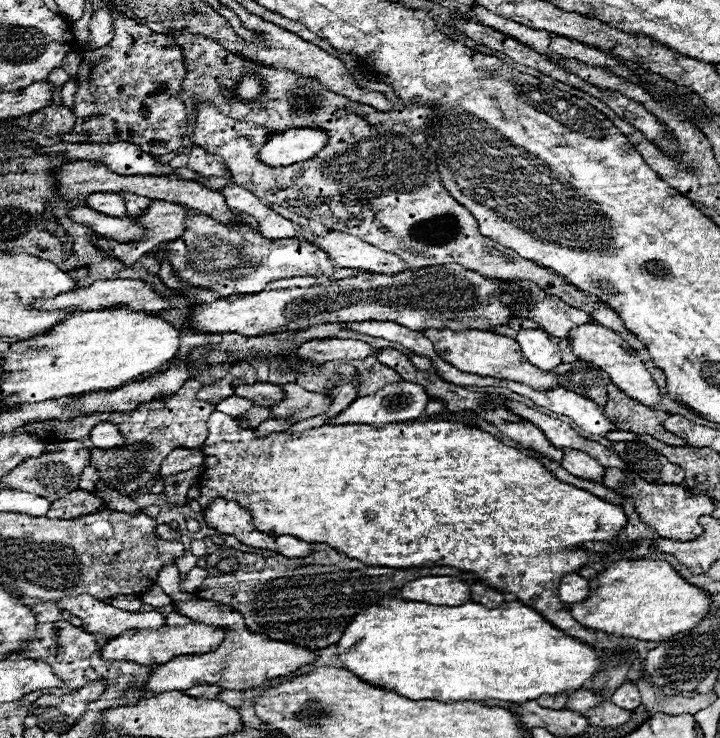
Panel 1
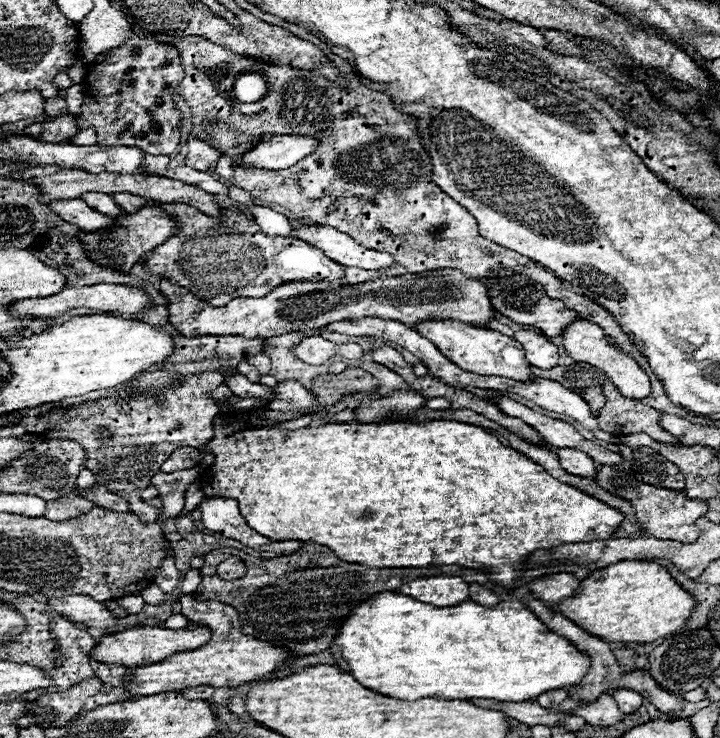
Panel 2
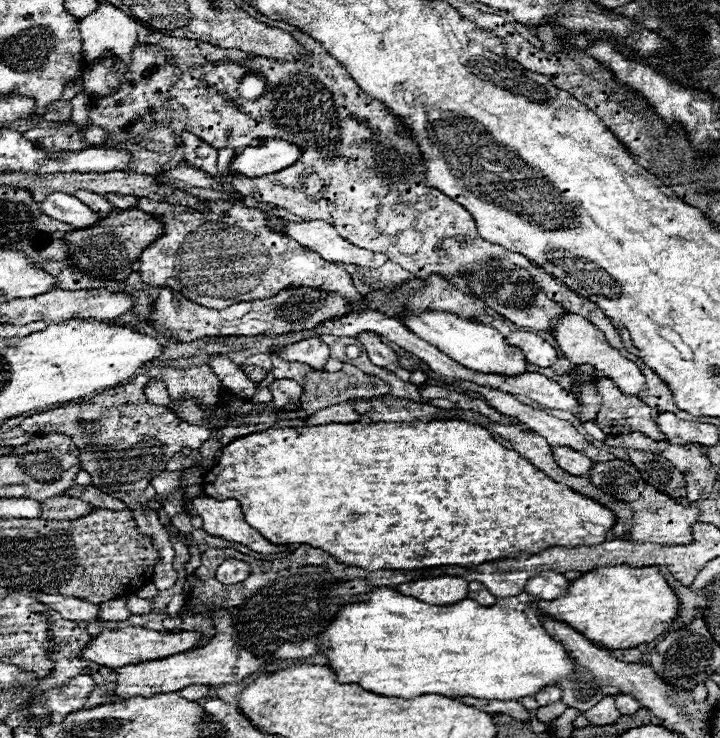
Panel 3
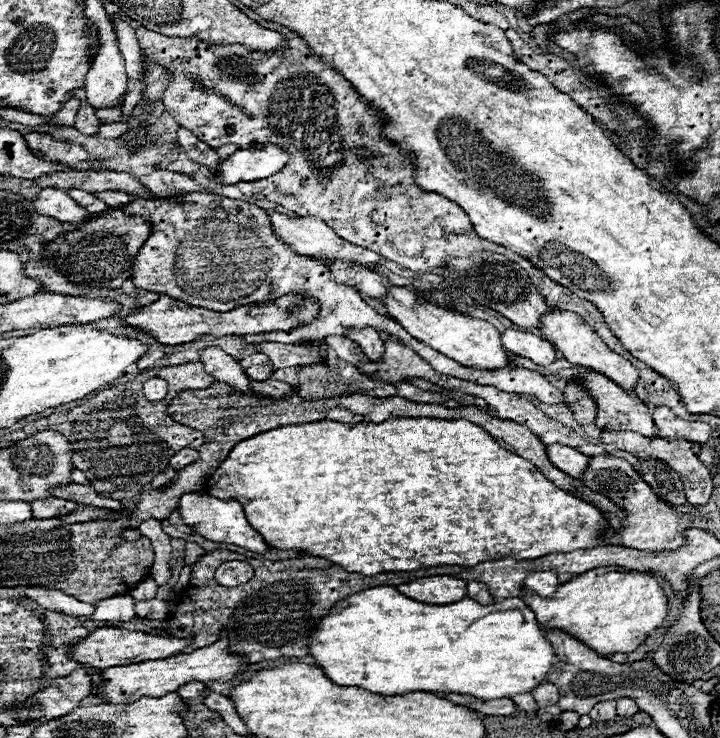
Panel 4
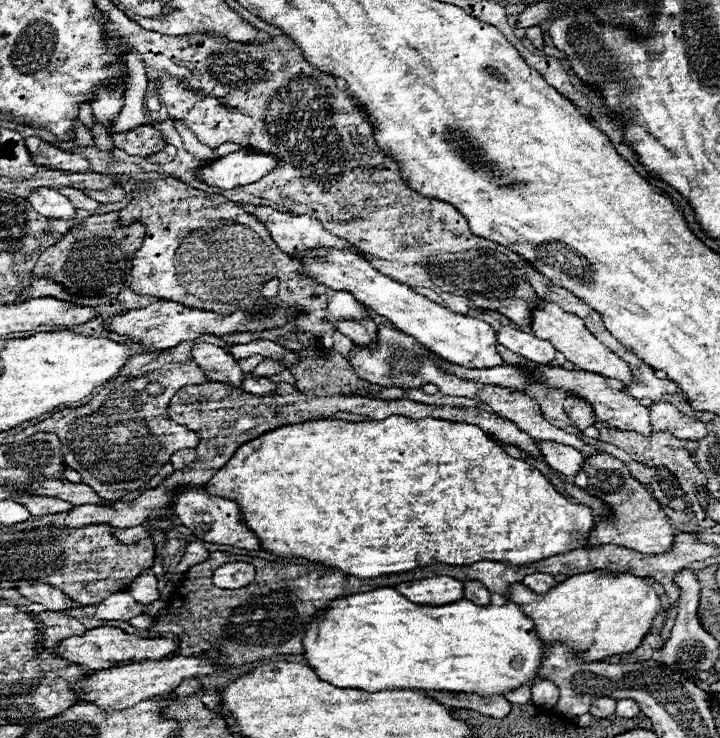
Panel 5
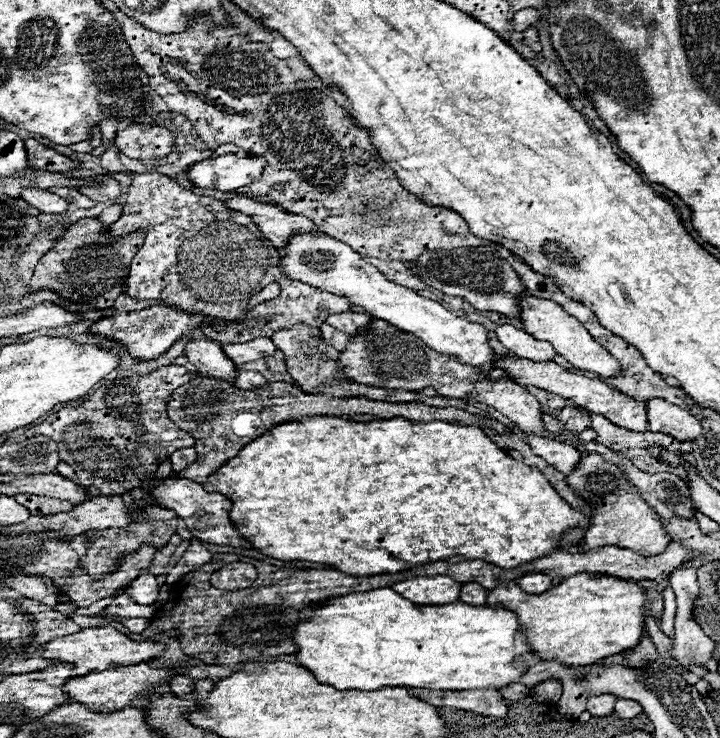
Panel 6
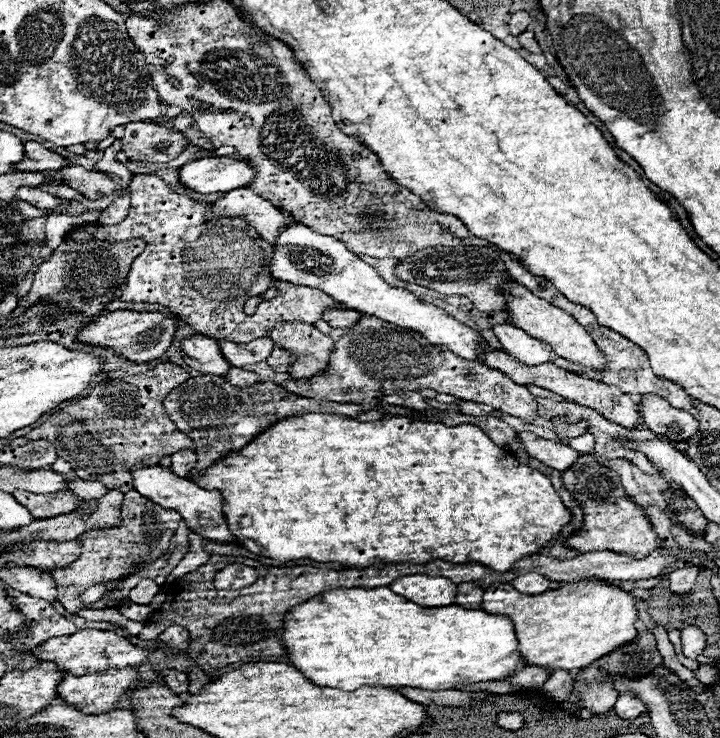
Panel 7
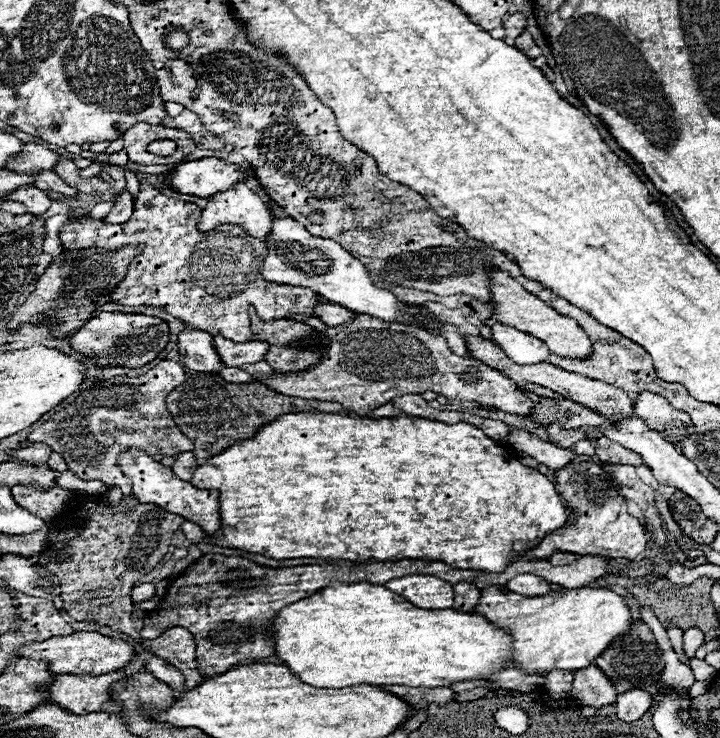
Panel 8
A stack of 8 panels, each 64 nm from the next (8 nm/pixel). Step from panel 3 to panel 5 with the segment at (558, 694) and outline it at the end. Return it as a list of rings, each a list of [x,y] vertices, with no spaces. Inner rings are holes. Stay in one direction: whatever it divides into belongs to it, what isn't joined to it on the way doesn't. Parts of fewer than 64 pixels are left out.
[[[541,680],[531,686],[532,702],[550,709],[558,702],[558,687],[550,680]]]

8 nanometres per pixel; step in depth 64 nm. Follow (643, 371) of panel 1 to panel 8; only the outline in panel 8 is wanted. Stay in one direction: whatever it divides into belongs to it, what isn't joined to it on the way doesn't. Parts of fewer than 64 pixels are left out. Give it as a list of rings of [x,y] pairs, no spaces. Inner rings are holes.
[[[504,270],[492,272],[492,308],[494,308],[496,320],[508,326],[514,326],[522,332],[528,332],[536,336],[538,340],[546,342],[552,354],[558,354],[562,358],[578,358],[578,360],[588,360],[592,356],[592,340],[576,324],[576,320],[556,312],[546,302],[542,302],[538,296],[532,296],[528,290],[524,290],[524,286],[520,286]]]

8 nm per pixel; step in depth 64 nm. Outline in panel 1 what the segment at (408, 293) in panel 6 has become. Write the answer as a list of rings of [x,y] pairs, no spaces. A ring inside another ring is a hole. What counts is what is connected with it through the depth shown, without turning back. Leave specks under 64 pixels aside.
[[[436,328],[424,330],[424,336],[434,342],[434,350],[444,362],[452,364],[454,368],[460,368],[462,372],[470,372],[478,376],[492,376],[500,380],[512,380],[512,382],[520,382],[538,390],[560,386],[560,378],[554,372],[544,372],[532,366],[520,352],[520,346],[516,344],[516,340],[508,336],[500,336],[496,332],[486,332],[486,330],[452,332],[452,330],[436,330]]]

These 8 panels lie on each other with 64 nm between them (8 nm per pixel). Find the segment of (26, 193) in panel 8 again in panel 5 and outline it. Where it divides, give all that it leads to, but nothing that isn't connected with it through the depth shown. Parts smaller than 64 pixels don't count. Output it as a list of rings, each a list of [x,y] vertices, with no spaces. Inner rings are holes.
[[[40,188],[36,192],[30,192],[28,202],[34,206],[38,214],[48,218],[74,220],[76,216],[76,208],[72,206],[72,202],[54,188]]]

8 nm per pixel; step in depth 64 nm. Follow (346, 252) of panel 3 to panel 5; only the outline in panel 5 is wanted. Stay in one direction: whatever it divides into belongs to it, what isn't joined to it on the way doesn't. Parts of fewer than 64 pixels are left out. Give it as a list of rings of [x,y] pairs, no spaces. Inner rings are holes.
[[[246,204],[244,208],[248,208],[248,212],[254,212],[258,220],[264,220],[272,240],[276,240],[276,244],[280,244],[280,248],[284,248],[284,252],[288,252],[290,256],[298,256],[302,252],[308,252],[308,250],[314,250],[314,248],[336,248],[336,250],[354,250],[358,256],[362,256],[364,260],[372,260],[372,256],[368,252],[362,252],[358,250],[356,246],[352,246],[350,242],[330,234],[316,218],[312,216],[292,216],[292,214],[284,214],[284,212],[278,212],[274,208],[268,208],[268,206],[252,206],[252,204]]]

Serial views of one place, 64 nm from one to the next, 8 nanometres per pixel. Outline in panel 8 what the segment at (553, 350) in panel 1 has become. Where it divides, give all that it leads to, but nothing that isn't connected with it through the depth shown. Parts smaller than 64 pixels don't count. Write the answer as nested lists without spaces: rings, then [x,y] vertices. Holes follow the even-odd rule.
[[[494,324],[492,334],[496,346],[500,346],[506,352],[506,356],[512,358],[516,364],[540,364],[550,354],[548,346],[542,340],[524,334],[512,326]]]

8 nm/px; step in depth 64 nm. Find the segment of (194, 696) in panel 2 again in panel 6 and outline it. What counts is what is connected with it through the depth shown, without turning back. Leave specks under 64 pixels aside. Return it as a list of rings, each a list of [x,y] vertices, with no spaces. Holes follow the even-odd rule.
[[[176,676],[176,678],[170,682],[170,690],[172,690],[176,696],[192,694],[192,692],[194,692],[194,680],[188,678],[188,676]]]

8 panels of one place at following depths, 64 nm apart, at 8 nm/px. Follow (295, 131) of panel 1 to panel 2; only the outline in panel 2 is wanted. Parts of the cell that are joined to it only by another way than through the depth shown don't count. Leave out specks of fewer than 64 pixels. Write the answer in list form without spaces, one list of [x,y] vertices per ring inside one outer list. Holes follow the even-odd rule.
[[[270,136],[244,156],[244,164],[264,170],[284,170],[312,154],[318,148],[318,144],[320,142],[312,136]]]

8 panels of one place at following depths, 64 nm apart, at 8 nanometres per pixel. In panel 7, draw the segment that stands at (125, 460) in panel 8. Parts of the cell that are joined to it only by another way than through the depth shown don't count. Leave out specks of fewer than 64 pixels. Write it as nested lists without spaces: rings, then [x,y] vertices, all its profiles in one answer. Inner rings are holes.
[[[138,464],[136,468],[130,468],[132,476],[134,476],[134,488],[150,498],[152,502],[164,506],[164,508],[172,508],[176,512],[180,512],[180,516],[186,520],[188,528],[202,536],[204,540],[212,540],[212,542],[224,542],[224,544],[236,544],[236,538],[230,534],[222,506],[224,506],[224,498],[218,490],[204,490],[198,488],[198,484],[192,484],[186,478],[176,476],[172,470],[164,470],[160,466],[144,466]]]

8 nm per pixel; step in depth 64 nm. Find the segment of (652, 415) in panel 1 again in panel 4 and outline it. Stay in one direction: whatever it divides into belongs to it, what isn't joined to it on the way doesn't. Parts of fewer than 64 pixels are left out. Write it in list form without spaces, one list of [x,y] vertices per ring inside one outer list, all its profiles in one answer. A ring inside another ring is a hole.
[[[574,368],[570,370],[562,370],[558,374],[558,378],[564,380],[580,380],[584,386],[588,386],[588,392],[592,392],[592,398],[598,404],[598,416],[596,416],[596,426],[608,432],[640,432],[644,436],[658,436],[658,428],[654,426],[652,420],[652,410],[634,394],[622,390],[618,384],[614,384],[610,378],[598,374],[598,372],[588,372],[588,374],[576,374]]]

